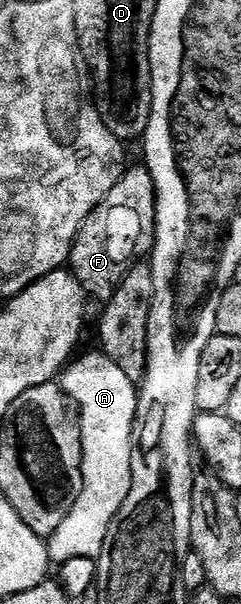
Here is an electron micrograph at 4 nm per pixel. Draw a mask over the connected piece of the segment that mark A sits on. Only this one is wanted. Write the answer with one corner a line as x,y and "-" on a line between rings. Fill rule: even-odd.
101,351
80,357
71,360
60,374
62,390
76,406
80,418
82,486
72,511
68,511
68,519
48,539
50,560
58,567
68,560
96,559
102,554
104,539
120,507
124,507
128,491
132,491
134,478
134,416
138,410
139,386

